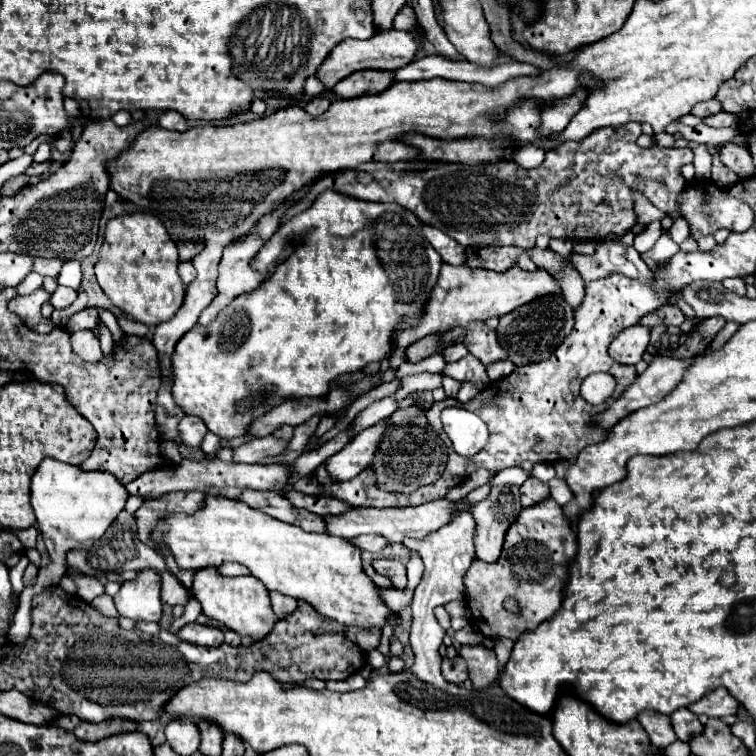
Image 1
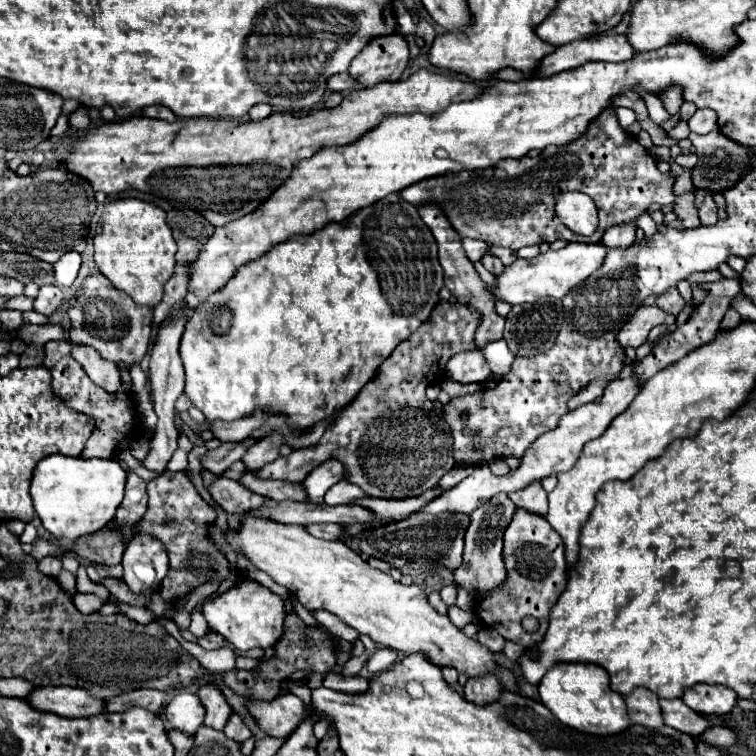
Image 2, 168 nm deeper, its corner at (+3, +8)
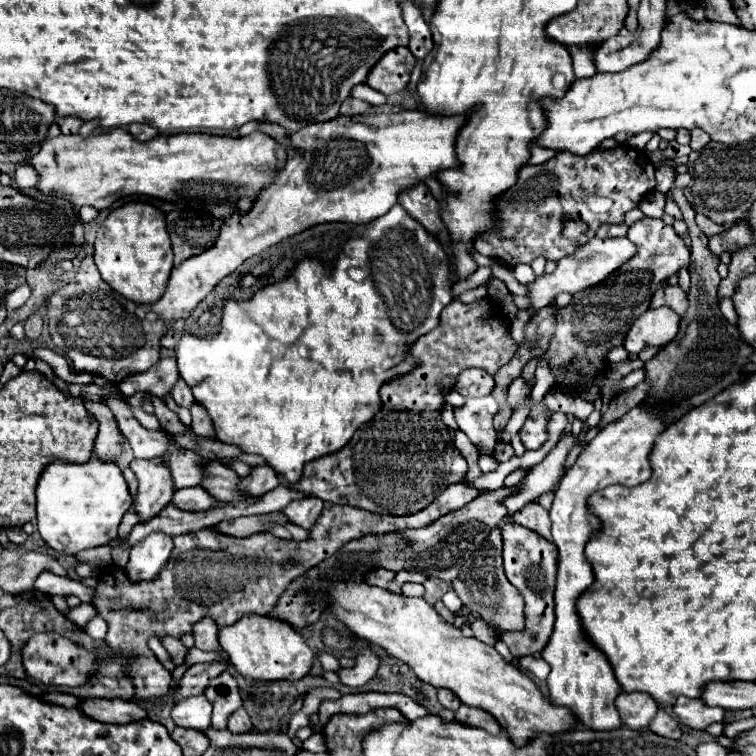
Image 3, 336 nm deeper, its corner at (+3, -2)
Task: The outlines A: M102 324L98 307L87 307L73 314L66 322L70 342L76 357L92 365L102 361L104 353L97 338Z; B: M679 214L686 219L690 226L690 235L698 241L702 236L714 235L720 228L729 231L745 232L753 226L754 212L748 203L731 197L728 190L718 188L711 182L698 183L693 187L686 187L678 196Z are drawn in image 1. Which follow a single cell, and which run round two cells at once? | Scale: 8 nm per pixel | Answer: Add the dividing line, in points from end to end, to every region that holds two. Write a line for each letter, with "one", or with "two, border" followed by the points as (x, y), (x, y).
A: two, border (70, 333), (84, 328), (89, 329), (96, 337)
B: one

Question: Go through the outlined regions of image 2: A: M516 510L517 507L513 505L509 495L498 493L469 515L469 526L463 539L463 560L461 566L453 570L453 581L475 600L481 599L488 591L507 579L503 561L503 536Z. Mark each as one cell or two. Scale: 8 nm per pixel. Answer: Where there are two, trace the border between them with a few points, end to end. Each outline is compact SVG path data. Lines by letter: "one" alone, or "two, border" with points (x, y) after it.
A: one

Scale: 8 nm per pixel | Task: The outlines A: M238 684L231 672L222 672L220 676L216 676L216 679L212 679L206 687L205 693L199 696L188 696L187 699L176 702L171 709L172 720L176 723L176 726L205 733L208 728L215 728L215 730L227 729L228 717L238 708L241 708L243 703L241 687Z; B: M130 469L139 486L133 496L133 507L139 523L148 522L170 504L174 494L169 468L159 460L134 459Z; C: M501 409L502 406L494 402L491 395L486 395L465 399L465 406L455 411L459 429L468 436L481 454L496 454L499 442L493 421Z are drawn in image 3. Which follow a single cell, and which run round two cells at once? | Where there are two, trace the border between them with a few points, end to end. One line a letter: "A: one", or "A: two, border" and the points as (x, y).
A: two, border (205, 693), (204, 695), (212, 706), (210, 714), (211, 727)
B: one
C: one

